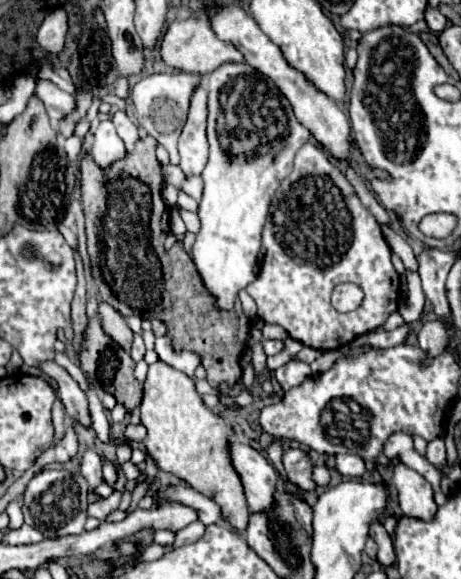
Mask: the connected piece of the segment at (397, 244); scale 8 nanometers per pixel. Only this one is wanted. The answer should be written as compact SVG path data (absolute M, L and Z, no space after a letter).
M383 226L383 236L385 236L385 240L389 242L391 250L393 250L393 252L401 258L401 262L405 264L405 270L417 272L417 256L413 254L411 246L409 246L393 228L389 228L389 226Z

